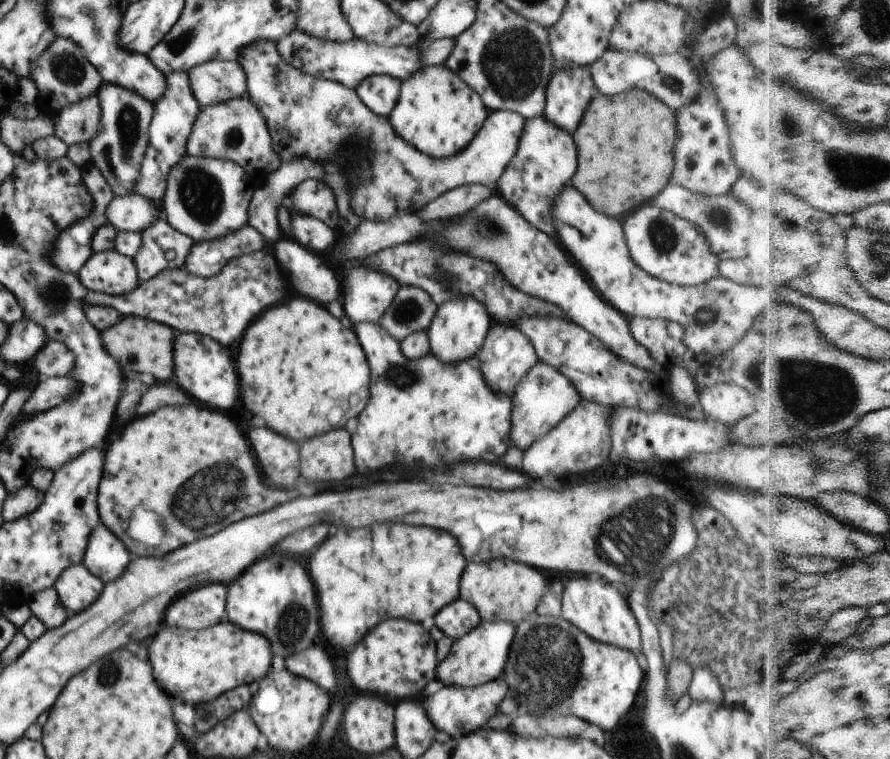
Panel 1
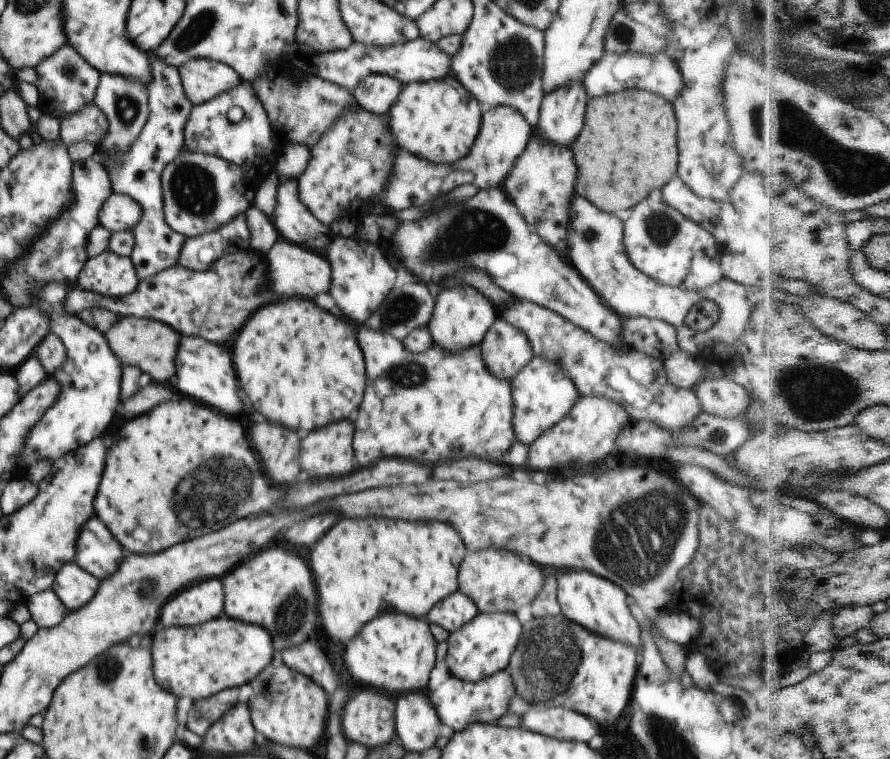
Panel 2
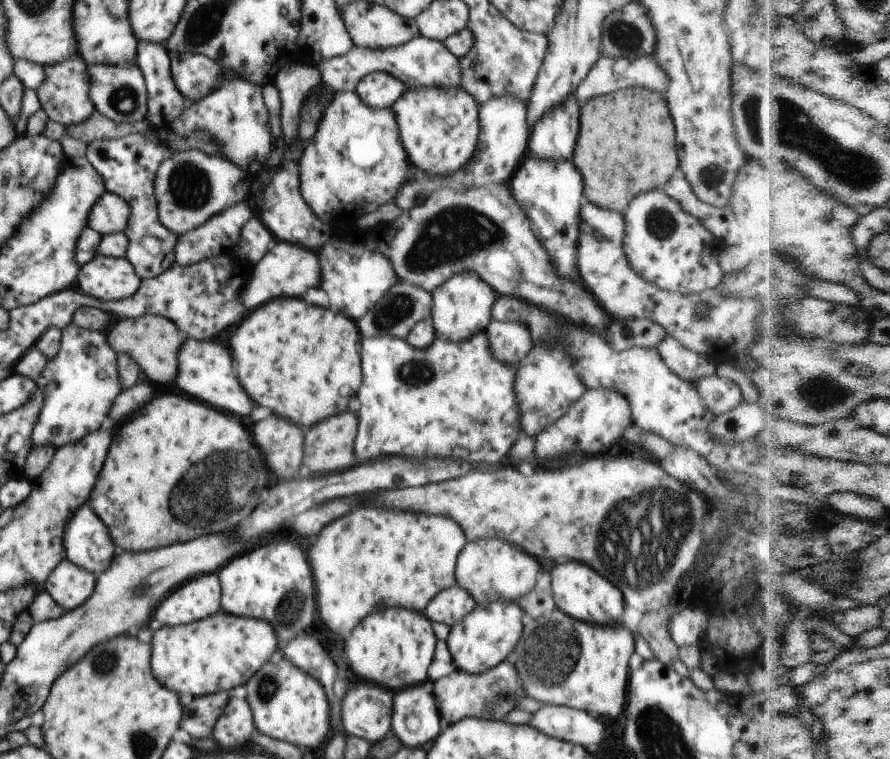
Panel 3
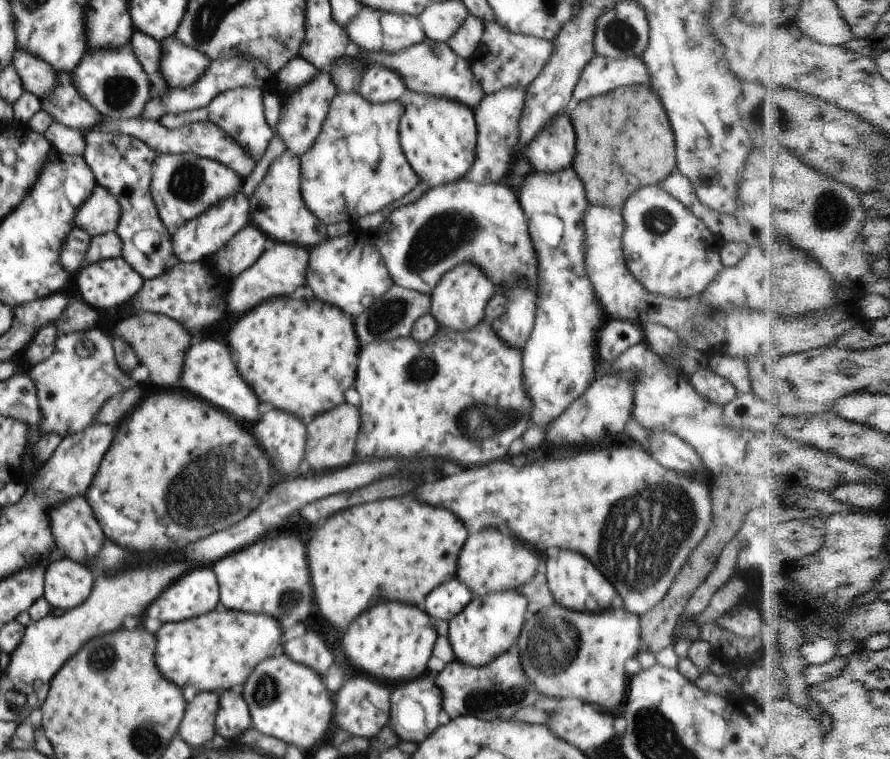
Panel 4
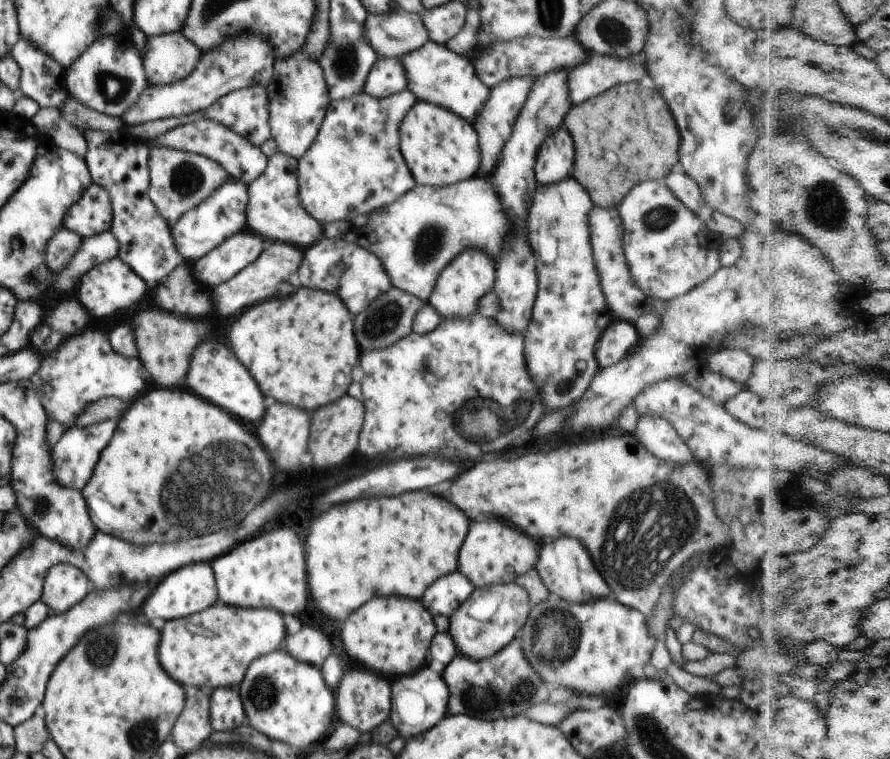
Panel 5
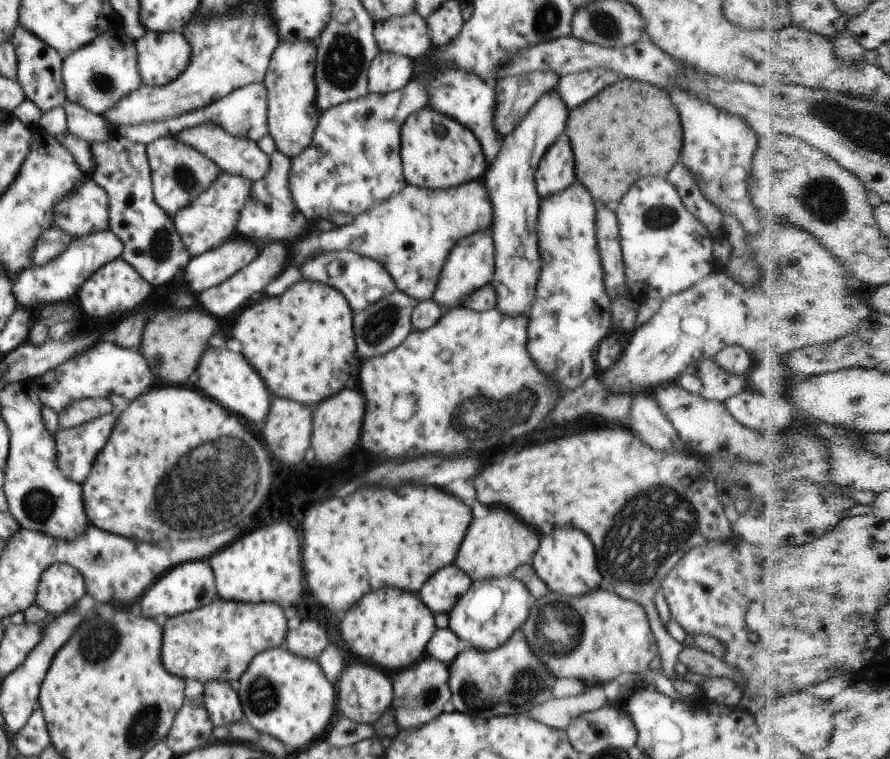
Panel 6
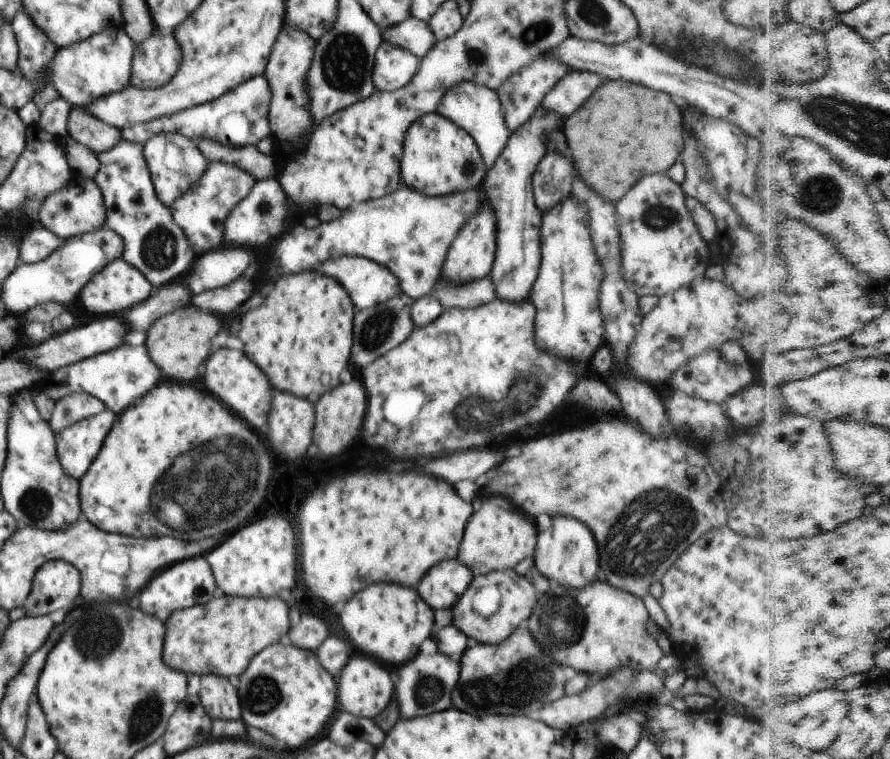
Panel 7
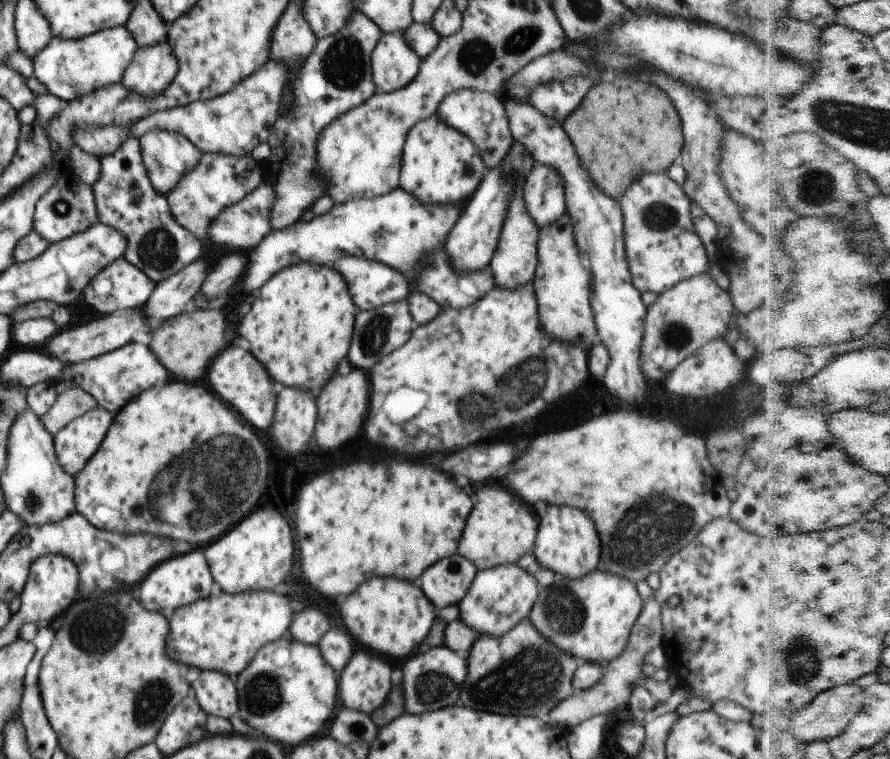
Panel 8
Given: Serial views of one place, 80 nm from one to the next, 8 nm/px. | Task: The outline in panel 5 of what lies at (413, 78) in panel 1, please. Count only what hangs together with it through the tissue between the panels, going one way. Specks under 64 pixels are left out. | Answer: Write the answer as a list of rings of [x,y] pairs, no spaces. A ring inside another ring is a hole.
[[[420,99],[414,103],[414,108],[404,116],[400,124],[400,150],[418,184],[430,184],[430,186],[456,184],[460,180],[476,176],[478,166],[480,166],[478,133],[472,128],[472,124],[462,116],[456,116],[455,112],[447,108]]]

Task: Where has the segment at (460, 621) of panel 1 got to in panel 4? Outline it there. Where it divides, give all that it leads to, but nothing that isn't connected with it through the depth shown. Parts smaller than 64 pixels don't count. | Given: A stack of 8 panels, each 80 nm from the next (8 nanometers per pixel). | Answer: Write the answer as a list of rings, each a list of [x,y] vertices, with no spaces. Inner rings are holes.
[[[457,578],[442,584],[440,588],[434,588],[426,596],[424,600],[424,610],[432,616],[432,618],[442,618],[449,620],[459,615],[464,610],[464,607],[472,602],[474,595],[472,591]]]

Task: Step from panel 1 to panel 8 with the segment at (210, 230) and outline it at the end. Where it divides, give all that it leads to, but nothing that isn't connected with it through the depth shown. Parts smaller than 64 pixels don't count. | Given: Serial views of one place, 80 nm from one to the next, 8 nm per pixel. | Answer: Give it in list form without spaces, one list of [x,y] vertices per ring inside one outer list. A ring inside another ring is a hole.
[[[167,130],[147,132],[139,138],[141,155],[152,186],[165,197],[190,172],[202,158],[203,150],[192,144],[185,136]]]

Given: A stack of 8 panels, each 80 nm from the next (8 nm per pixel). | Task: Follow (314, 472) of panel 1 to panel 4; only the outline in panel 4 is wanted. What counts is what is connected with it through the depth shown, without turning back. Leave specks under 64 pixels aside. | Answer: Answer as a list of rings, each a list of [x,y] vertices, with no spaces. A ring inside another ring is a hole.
[[[342,403],[333,408],[330,412],[326,411],[322,415],[316,415],[307,423],[307,439],[305,456],[314,470],[334,470],[348,466],[354,460],[354,450],[360,430],[360,414],[358,408],[349,404]]]

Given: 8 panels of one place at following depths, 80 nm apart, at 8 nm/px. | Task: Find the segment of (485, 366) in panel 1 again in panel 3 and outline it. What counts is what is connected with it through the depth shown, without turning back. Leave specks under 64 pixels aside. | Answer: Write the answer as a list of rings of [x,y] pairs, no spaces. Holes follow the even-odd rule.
[[[492,319],[486,328],[486,336],[491,354],[502,364],[520,364],[520,360],[530,352],[532,338],[524,324],[502,322]]]

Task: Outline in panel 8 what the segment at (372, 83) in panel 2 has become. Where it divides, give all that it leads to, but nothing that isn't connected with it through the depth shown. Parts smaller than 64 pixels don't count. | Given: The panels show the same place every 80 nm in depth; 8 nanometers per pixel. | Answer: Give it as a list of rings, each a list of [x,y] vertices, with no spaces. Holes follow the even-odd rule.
[[[403,32],[383,33],[371,54],[376,93],[405,87],[416,78],[421,58],[405,41]]]

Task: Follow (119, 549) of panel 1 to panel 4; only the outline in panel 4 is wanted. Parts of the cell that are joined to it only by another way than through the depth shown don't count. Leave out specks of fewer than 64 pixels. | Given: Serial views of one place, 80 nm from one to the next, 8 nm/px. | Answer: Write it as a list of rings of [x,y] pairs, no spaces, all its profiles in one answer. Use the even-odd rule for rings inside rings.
[[[74,497],[49,509],[51,531],[58,550],[63,556],[83,565],[90,565],[101,551],[106,538],[101,524],[85,497]]]

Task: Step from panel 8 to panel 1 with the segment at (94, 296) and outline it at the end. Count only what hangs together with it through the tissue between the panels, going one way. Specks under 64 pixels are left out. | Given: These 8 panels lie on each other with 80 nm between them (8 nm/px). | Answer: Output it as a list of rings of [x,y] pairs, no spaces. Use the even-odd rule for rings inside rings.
[[[113,248],[94,252],[76,275],[89,291],[109,295],[125,295],[140,283],[133,258]]]

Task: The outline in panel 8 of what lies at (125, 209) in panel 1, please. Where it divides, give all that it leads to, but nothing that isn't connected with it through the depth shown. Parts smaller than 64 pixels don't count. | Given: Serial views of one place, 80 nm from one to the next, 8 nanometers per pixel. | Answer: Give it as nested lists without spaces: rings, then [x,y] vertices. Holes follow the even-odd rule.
[[[68,169],[61,172],[56,184],[38,199],[35,206],[34,230],[49,244],[83,233],[99,222],[93,187],[83,183],[76,173]]]

